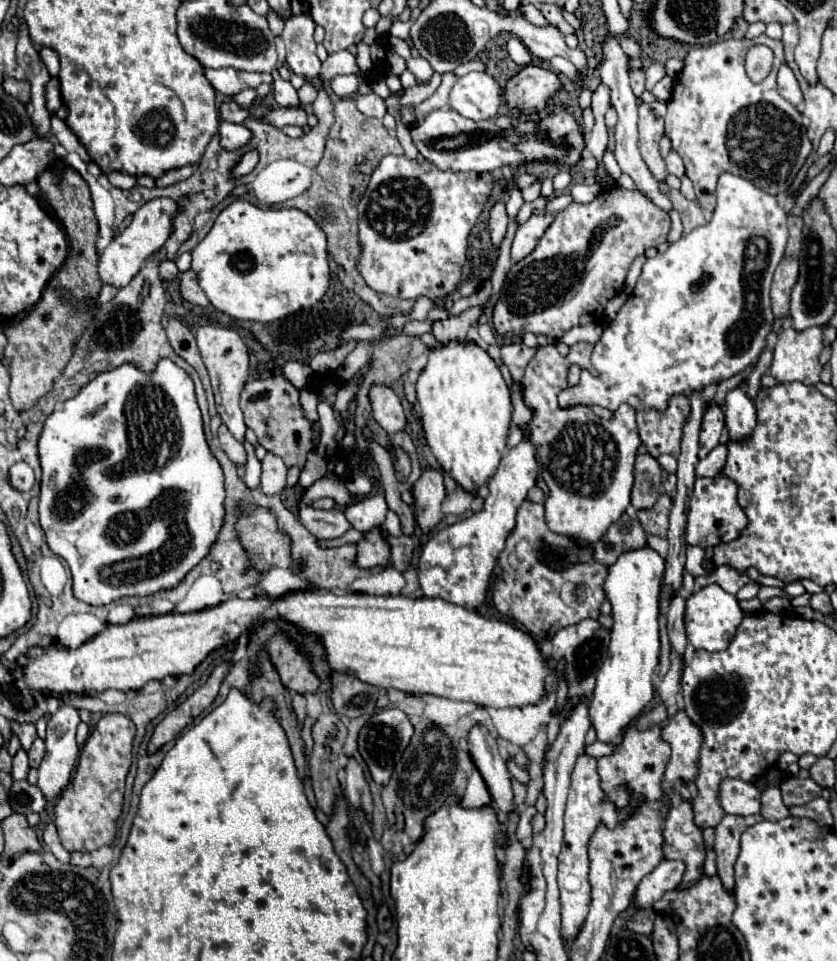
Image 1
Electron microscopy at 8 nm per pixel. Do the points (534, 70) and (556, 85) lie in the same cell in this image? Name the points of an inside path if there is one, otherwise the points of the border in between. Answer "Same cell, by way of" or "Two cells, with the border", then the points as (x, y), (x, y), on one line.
Same cell, by way of (545, 78)

